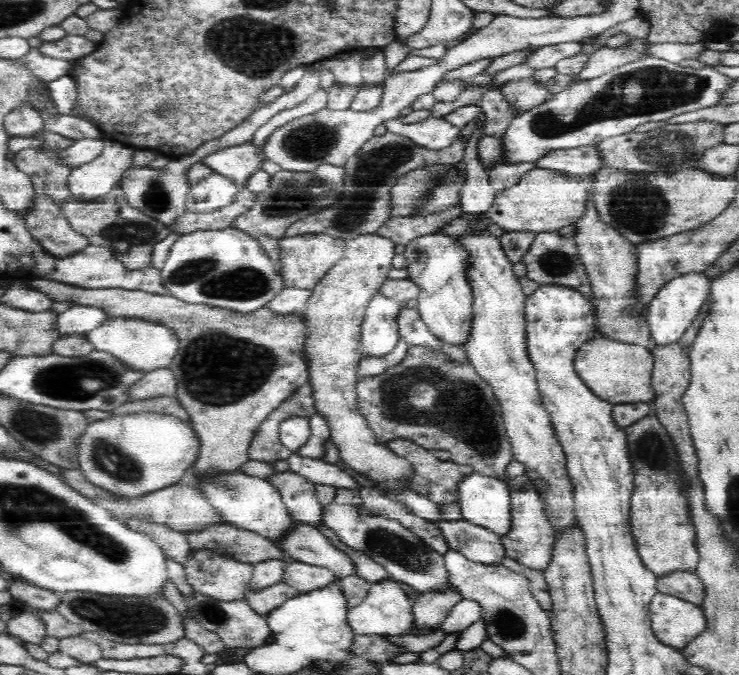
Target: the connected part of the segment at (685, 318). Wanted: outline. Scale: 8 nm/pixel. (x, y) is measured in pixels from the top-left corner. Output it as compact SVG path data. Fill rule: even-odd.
M694 269L680 273L664 284L650 300L648 310L650 329L652 329L652 335L656 337L656 343L666 344L680 339L696 318L701 306L709 299L714 286L715 279L708 276L706 271L694 271Z

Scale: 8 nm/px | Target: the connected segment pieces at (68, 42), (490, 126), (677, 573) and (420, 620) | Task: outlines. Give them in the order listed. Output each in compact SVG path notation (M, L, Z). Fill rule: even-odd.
M69 35L65 40L55 42L44 42L42 46L34 49L42 56L62 59L64 61L75 61L77 58L86 56L98 48L82 36Z
M499 89L482 93L480 99L483 114L487 117L482 132L502 138L512 120L522 113L522 107L512 105Z
M670 569L657 576L657 590L665 593L674 593L701 604L706 598L706 587L697 569Z
M454 590L442 595L424 592L422 598L414 603L412 608L418 627L427 633L441 629L445 616L460 598L459 593Z

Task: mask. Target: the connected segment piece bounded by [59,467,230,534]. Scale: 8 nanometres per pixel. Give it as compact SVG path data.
M78 467L59 468L59 475L66 482L66 485L76 488L76 492L82 494L82 496L88 496L92 500L92 503L100 506L100 508L104 508L122 525L128 526L128 522L133 519L139 519L153 524L165 525L175 532L193 534L213 527L230 524L223 518L221 511L211 504L207 495L202 490L193 486L187 479L178 485L160 490L152 495L144 496L134 503L126 503L126 501L118 503L116 500L108 500L108 496L104 496L104 492L100 492L98 488L92 488L92 484L88 484L88 480L84 480L85 476Z

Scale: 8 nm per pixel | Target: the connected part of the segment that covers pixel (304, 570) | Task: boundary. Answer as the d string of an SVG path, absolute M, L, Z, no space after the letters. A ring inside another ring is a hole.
M299 561L289 562L285 568L283 581L298 589L300 593L330 588L339 584L339 578L328 568L311 566Z

